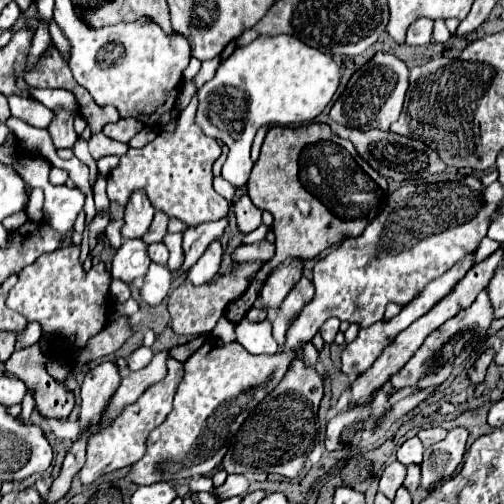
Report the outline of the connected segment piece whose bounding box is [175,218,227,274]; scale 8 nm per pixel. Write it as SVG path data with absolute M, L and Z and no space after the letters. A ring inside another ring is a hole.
M221 218L221 220L215 220L215 222L205 222L201 226L187 226L183 230L185 260L175 274L185 274L201 258L205 248L223 234L225 228L227 228L227 218Z

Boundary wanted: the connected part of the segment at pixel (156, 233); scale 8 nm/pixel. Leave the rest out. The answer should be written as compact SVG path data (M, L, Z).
M157 212L155 218L153 218L153 222L151 222L151 226L149 226L149 230L147 230L147 234L145 234L145 238L141 238L141 240L143 240L145 244L161 242L163 236L167 234L167 220L169 220L167 214Z

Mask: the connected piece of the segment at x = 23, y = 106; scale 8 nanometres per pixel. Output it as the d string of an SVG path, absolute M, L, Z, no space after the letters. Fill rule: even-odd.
M13 94L13 96L7 96L7 102L11 108L11 114L19 114L19 120L27 122L29 126L47 128L49 122L53 120L53 112L33 98L21 98Z

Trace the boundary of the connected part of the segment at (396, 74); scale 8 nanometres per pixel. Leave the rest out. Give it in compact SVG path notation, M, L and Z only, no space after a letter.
M377 52L375 58L369 64L365 64L363 68L359 68L351 76L345 92L333 104L329 116L337 124L351 126L351 128L357 128L357 130L371 130L371 128L389 130L389 126L401 114L407 86L409 86L407 66L389 52Z

